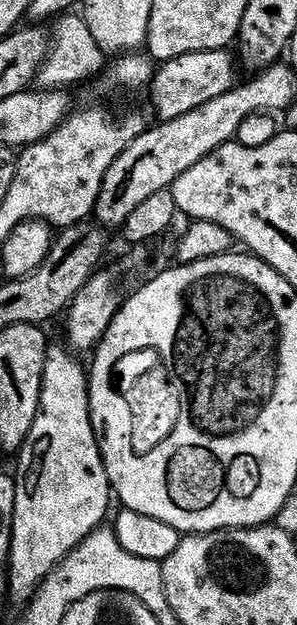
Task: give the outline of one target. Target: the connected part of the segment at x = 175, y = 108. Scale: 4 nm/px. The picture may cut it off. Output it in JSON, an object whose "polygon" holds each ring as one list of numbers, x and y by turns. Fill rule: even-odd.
{"polygon":[[226,49,205,50,203,53,189,53,187,56,162,63,149,85,149,92,161,116,160,119,164,121,177,119,205,102,230,92,237,84,237,79,235,79,237,62,229,53,231,52]]}

